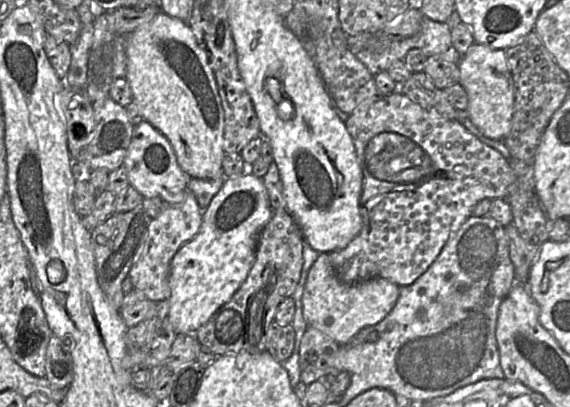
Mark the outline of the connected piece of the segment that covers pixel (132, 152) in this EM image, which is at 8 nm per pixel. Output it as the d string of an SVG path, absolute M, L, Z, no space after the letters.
M146 120L134 126L123 166L129 184L144 198L159 197L165 205L178 204L184 200L190 176L180 167L170 142Z

